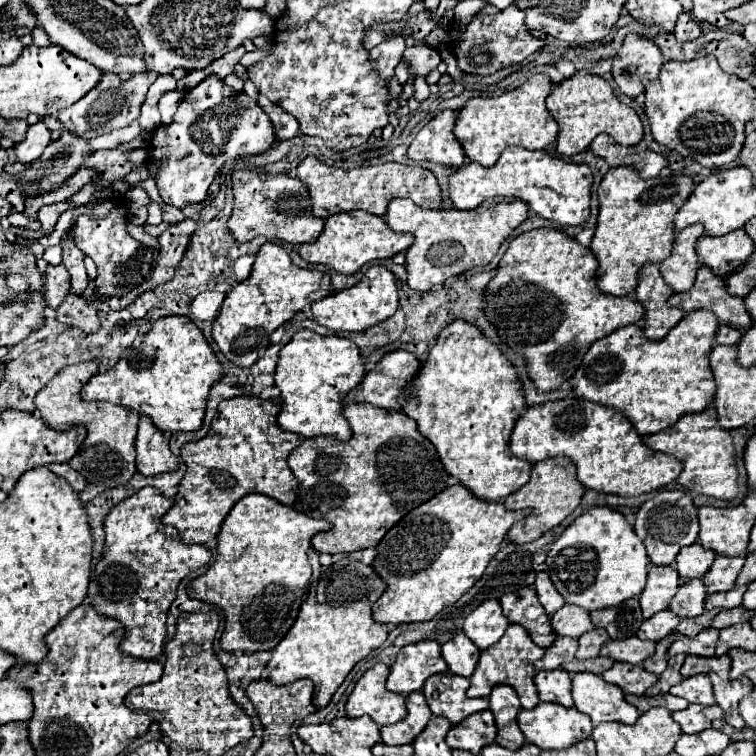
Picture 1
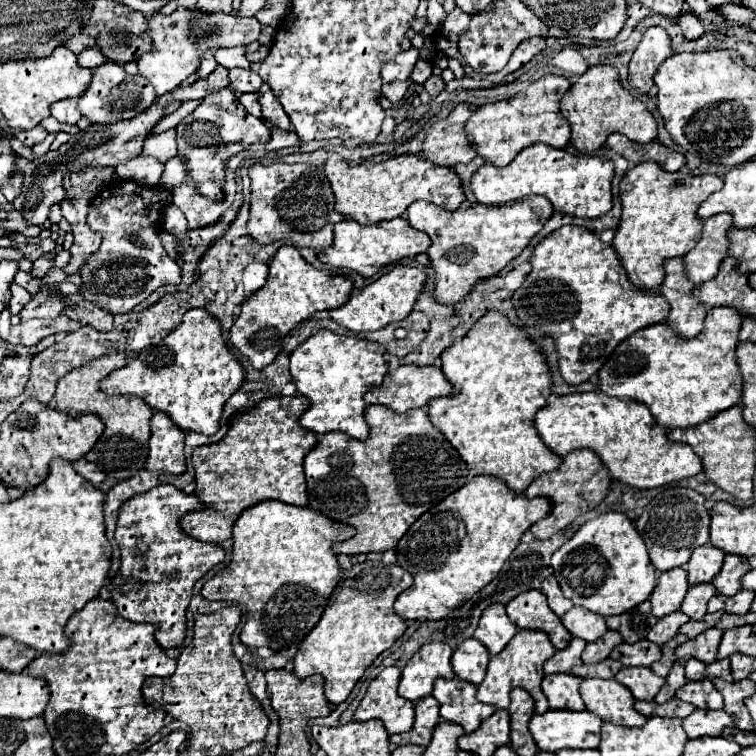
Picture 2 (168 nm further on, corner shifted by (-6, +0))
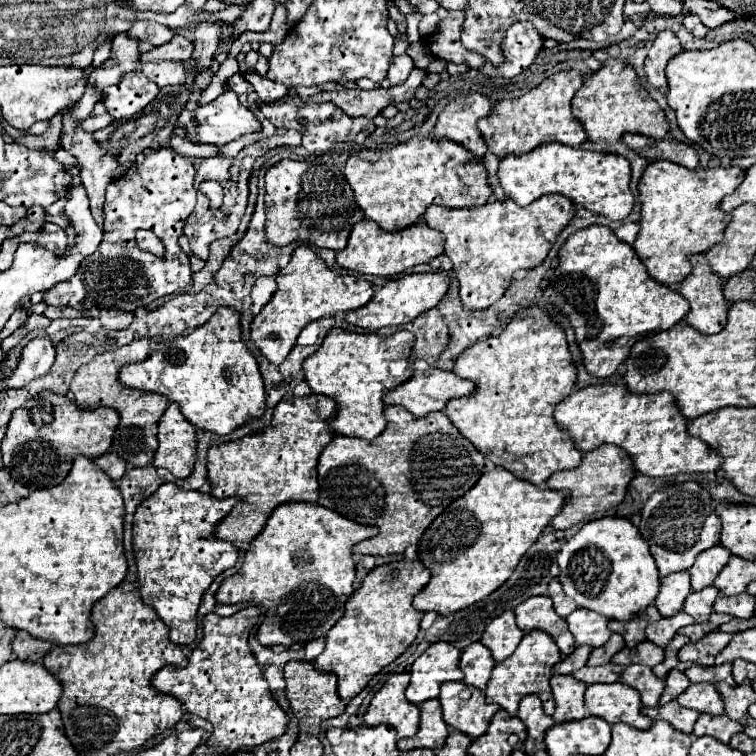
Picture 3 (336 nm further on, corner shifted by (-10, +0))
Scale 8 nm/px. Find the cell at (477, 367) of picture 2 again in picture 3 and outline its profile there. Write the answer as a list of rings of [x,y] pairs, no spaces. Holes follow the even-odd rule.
[[[527,307],[517,311],[497,337],[487,337],[467,347],[455,359],[453,373],[475,381],[477,389],[467,397],[451,399],[445,407],[445,415],[459,429],[459,433],[463,433],[463,437],[467,437],[487,457],[487,461],[515,473],[533,485],[543,485],[555,471],[573,469],[581,463],[581,453],[575,449],[573,441],[557,429],[553,419],[555,405],[571,393],[571,387],[575,387],[575,367],[563,329],[555,325],[541,307]]]

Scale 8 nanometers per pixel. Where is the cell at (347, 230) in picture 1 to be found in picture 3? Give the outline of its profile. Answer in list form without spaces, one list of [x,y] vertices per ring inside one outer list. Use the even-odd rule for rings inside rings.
[[[363,219],[353,225],[347,247],[337,253],[337,265],[341,265],[343,269],[359,271],[359,273],[391,277],[391,275],[411,269],[413,265],[429,263],[433,257],[443,253],[443,243],[445,243],[445,237],[439,231],[427,227],[423,221],[407,229],[385,231],[379,225],[375,225],[375,221]]]

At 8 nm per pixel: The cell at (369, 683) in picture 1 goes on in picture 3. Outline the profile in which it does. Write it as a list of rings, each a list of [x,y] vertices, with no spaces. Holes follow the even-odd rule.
[[[393,673],[387,683],[373,695],[365,725],[387,723],[397,731],[397,737],[411,737],[419,729],[419,707],[411,705],[405,697],[405,687],[409,685],[409,673]]]

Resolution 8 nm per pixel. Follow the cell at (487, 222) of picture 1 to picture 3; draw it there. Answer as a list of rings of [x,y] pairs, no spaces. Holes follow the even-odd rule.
[[[545,195],[531,205],[515,205],[511,199],[503,201],[487,201],[481,207],[467,207],[467,209],[449,209],[439,205],[429,205],[423,213],[423,221],[445,235],[445,255],[453,261],[453,273],[459,281],[459,297],[463,307],[467,309],[487,309],[493,305],[509,287],[513,273],[519,269],[533,269],[537,267],[549,253],[555,243],[557,233],[571,221],[573,217],[573,203],[563,195]]]

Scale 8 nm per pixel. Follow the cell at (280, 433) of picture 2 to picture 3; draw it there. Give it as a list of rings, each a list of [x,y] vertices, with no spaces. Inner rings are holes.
[[[325,395],[285,397],[273,413],[273,423],[237,441],[213,445],[207,451],[207,481],[219,499],[239,497],[239,505],[215,527],[215,537],[223,541],[251,541],[265,525],[271,511],[289,501],[317,503],[317,457],[333,439],[327,421],[335,413],[335,401]]]

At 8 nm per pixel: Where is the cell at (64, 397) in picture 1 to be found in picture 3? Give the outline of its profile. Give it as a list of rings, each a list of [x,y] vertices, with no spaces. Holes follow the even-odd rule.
[[[137,339],[125,347],[119,347],[117,351],[103,353],[95,357],[91,363],[83,365],[77,369],[71,385],[69,385],[69,397],[77,401],[77,405],[85,411],[97,409],[97,407],[111,407],[119,411],[119,427],[115,431],[113,445],[109,447],[111,453],[119,453],[123,461],[129,467],[143,467],[153,461],[153,453],[157,449],[157,421],[167,409],[167,399],[157,395],[157,393],[145,393],[145,391],[135,391],[127,389],[117,381],[117,373],[123,365],[127,363],[137,363],[147,359],[151,351],[151,341],[149,339]]]

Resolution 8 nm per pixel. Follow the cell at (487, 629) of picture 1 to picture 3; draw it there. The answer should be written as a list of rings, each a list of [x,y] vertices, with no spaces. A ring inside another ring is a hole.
[[[503,611],[485,627],[481,643],[491,651],[495,661],[503,661],[515,651],[521,637],[523,637],[523,631],[515,623],[515,613]]]

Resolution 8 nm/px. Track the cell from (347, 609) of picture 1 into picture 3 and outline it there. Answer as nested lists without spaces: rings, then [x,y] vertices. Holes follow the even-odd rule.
[[[391,561],[371,569],[359,589],[347,599],[343,617],[331,627],[325,637],[323,653],[313,661],[315,669],[337,675],[337,693],[345,703],[415,641],[423,613],[415,611],[411,601],[415,593],[427,585],[429,577],[429,569],[419,561]]]

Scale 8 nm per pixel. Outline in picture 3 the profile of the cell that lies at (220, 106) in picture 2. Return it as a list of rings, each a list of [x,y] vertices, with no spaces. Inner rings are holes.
[[[226,90],[221,93],[219,97],[211,101],[209,105],[199,105],[195,111],[183,111],[179,115],[179,121],[177,121],[177,127],[175,127],[175,135],[179,137],[185,137],[193,143],[211,143],[215,147],[221,147],[221,145],[227,145],[239,137],[245,137],[245,135],[251,135],[251,133],[259,133],[261,131],[261,123],[259,119],[239,103],[237,99],[237,93]]]

